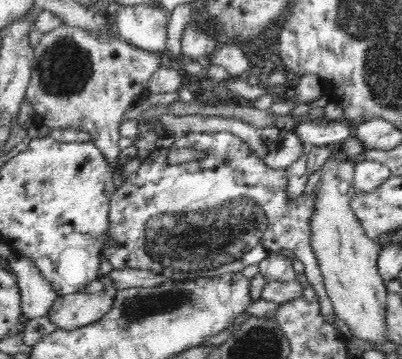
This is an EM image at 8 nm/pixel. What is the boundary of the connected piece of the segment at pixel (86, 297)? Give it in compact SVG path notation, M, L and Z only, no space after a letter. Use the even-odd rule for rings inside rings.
M108 291L74 292L59 296L52 311L48 313L58 328L72 330L99 321L112 311L115 296Z

